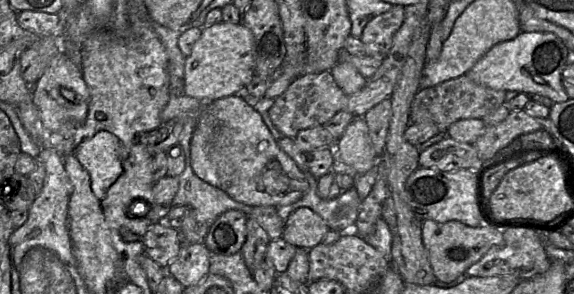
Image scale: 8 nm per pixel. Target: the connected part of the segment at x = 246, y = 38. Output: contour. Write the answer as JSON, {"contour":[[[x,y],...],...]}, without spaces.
{"contour":[[[220,22],[201,29],[200,38],[195,42],[191,54],[185,60],[186,95],[203,102],[240,95],[255,76],[255,43],[251,31],[241,22],[237,24]]]}

